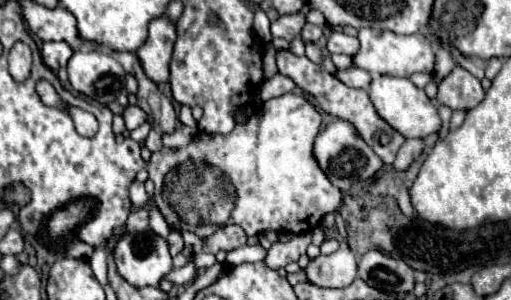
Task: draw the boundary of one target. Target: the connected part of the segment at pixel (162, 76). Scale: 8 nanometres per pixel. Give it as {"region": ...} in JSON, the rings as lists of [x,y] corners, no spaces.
{"region":[[[159,17],[159,19],[151,21],[149,37],[137,49],[145,75],[151,81],[155,81],[157,85],[165,83],[169,79],[169,61],[171,61],[171,51],[173,51],[175,39],[177,39],[175,25],[167,17]]]}

